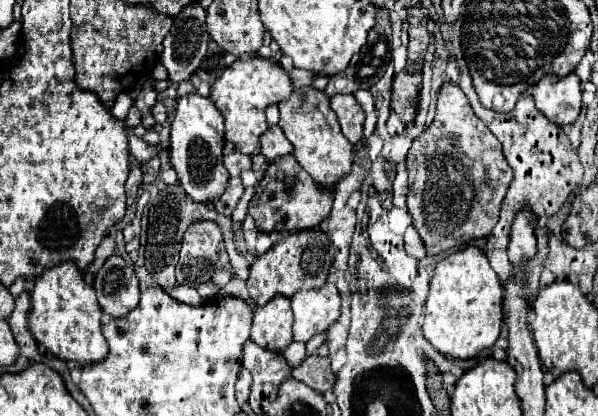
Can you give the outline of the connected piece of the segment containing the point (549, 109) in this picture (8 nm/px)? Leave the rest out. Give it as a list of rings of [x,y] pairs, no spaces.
[[[570,73],[556,79],[556,75],[544,75],[532,91],[536,107],[552,121],[570,125],[580,115],[580,77]]]

